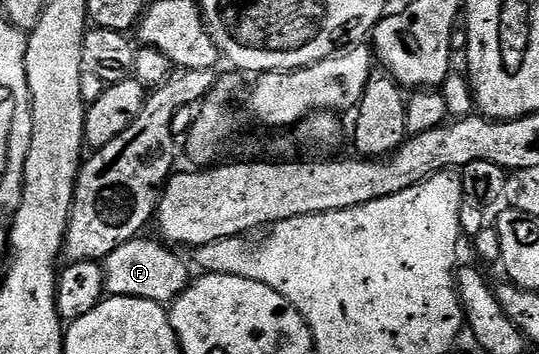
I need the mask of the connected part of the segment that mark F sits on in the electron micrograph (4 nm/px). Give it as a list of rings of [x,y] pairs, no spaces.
[[[136,236],[118,248],[103,262],[103,275],[107,285],[106,293],[116,298],[140,298],[170,304],[175,297],[186,290],[193,274],[178,258],[174,249],[168,248],[162,241]]]

